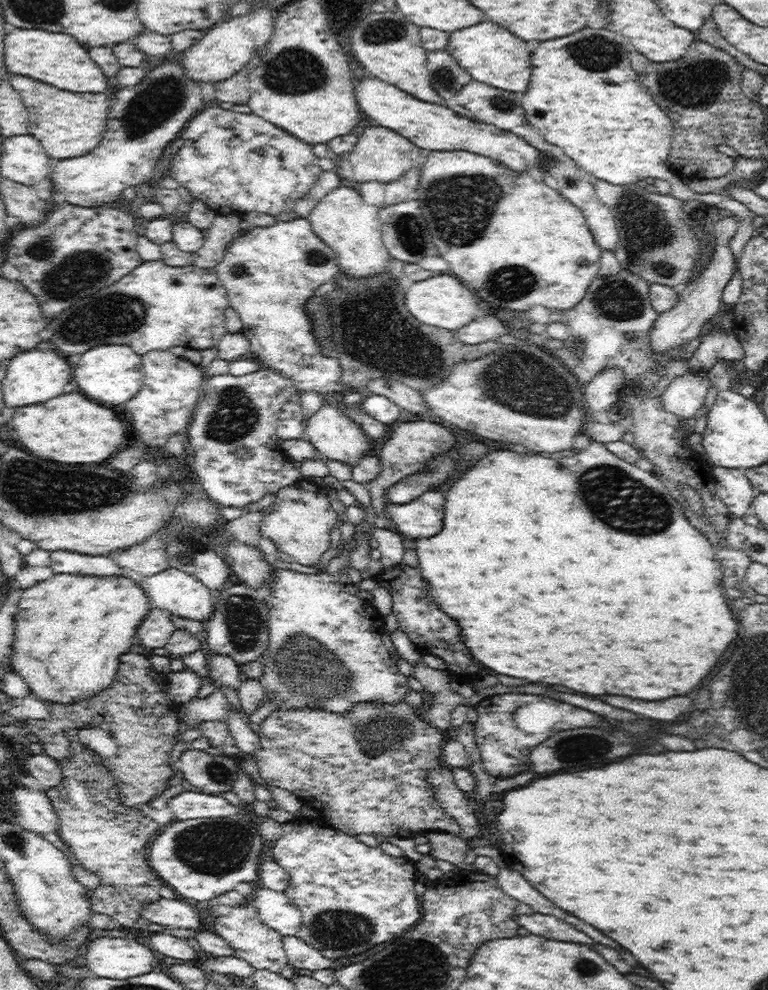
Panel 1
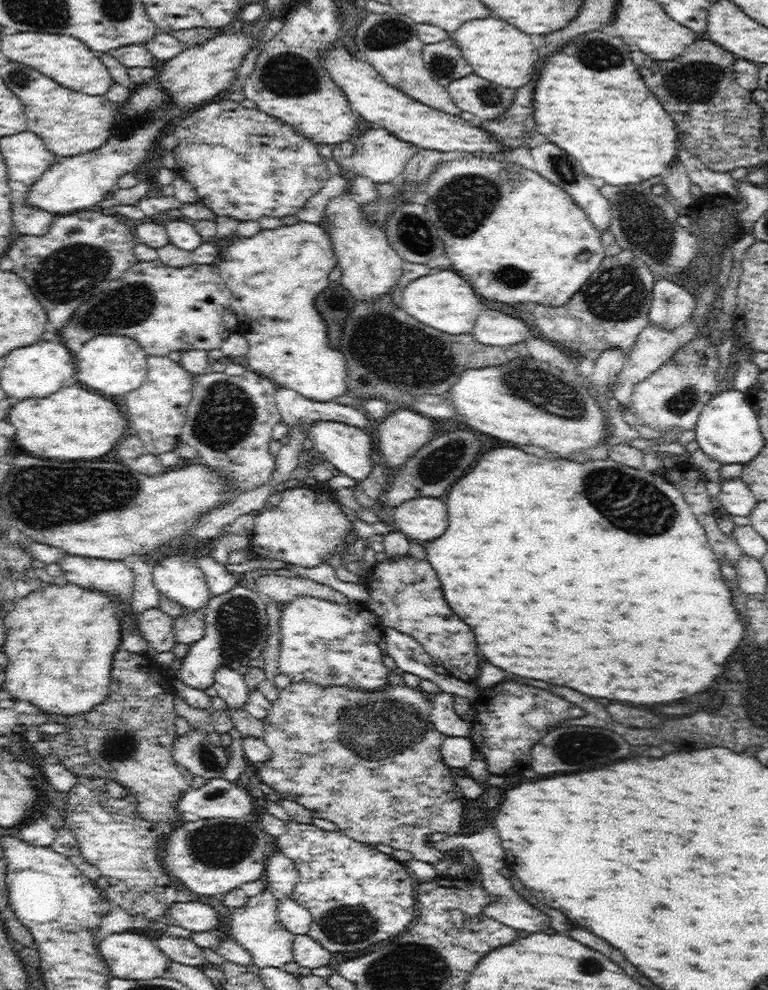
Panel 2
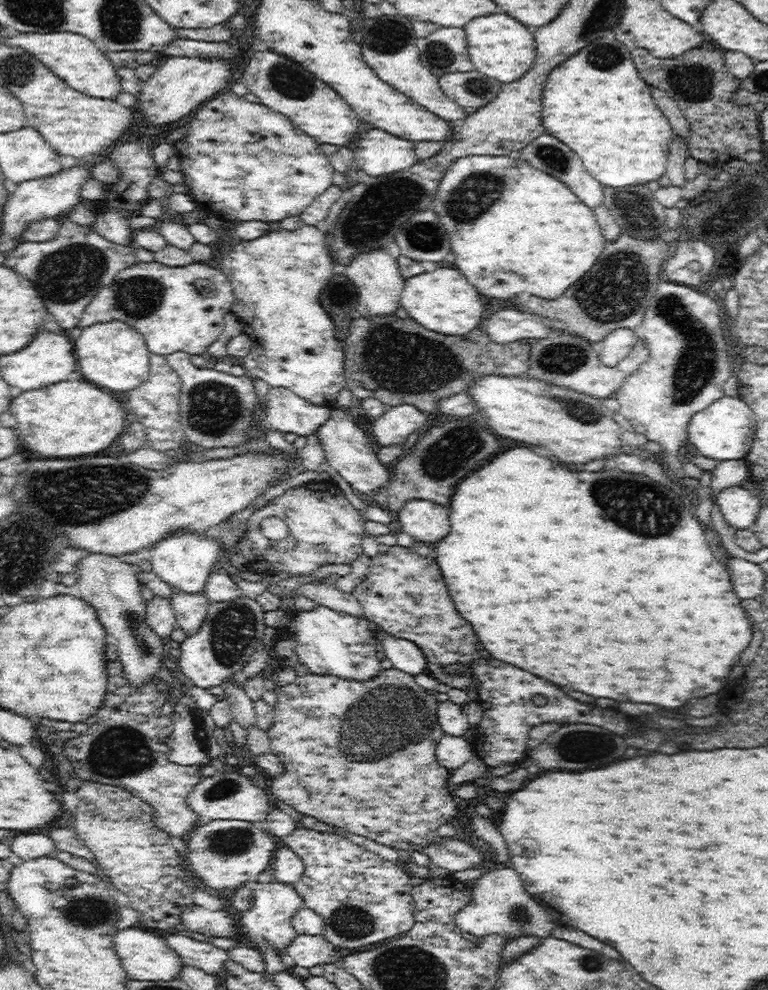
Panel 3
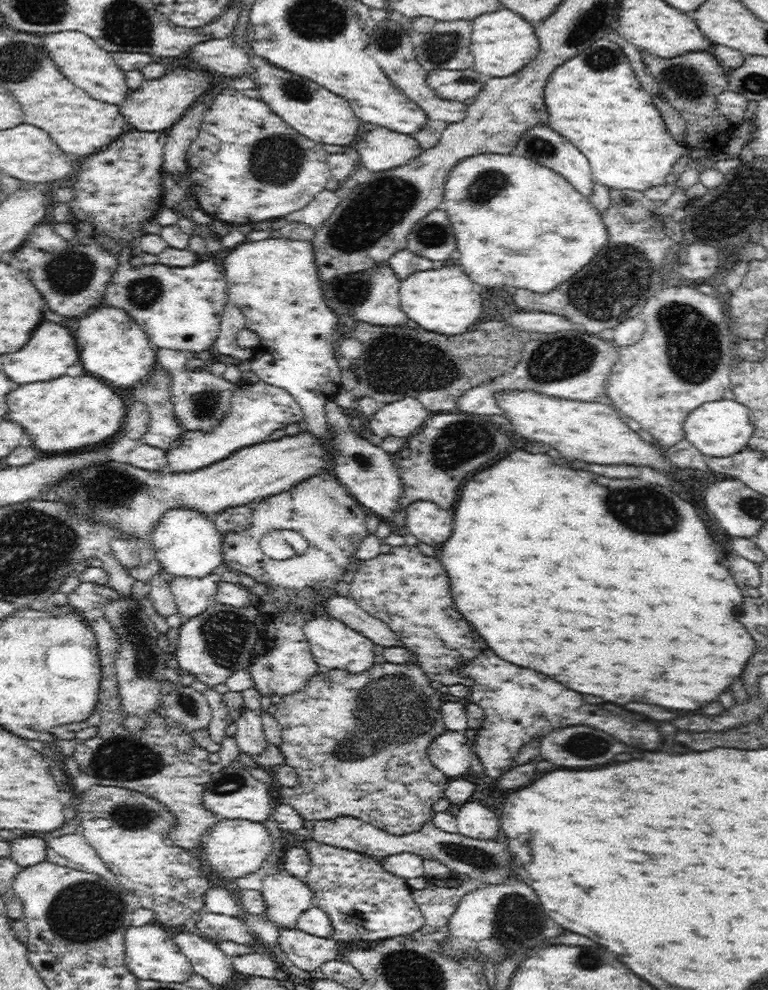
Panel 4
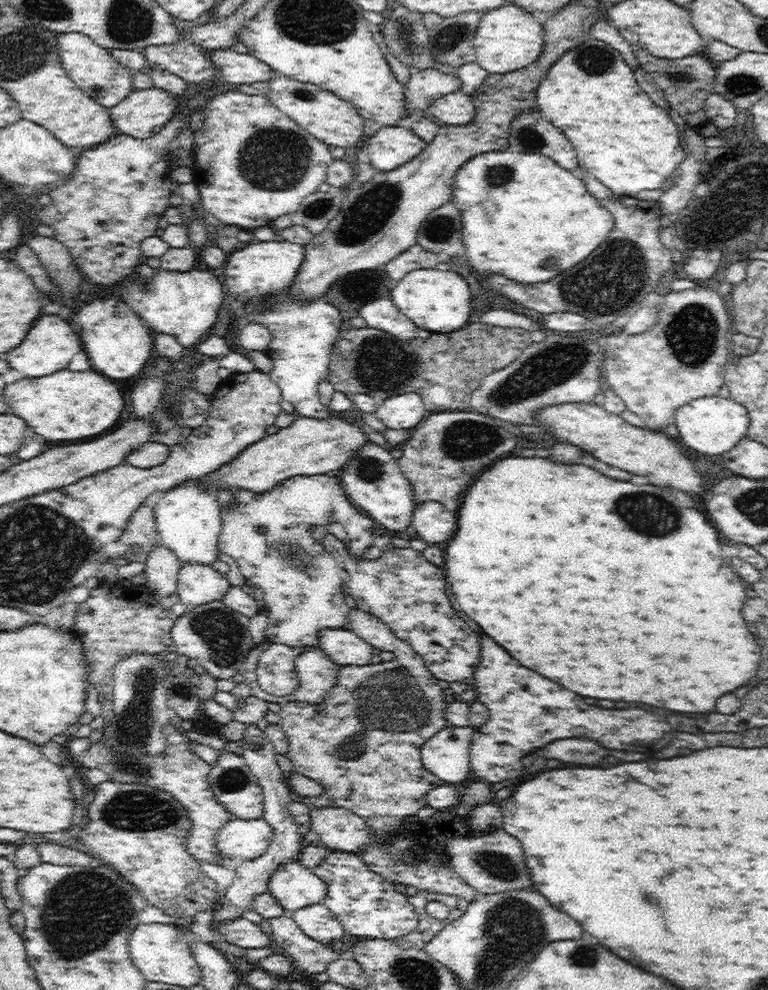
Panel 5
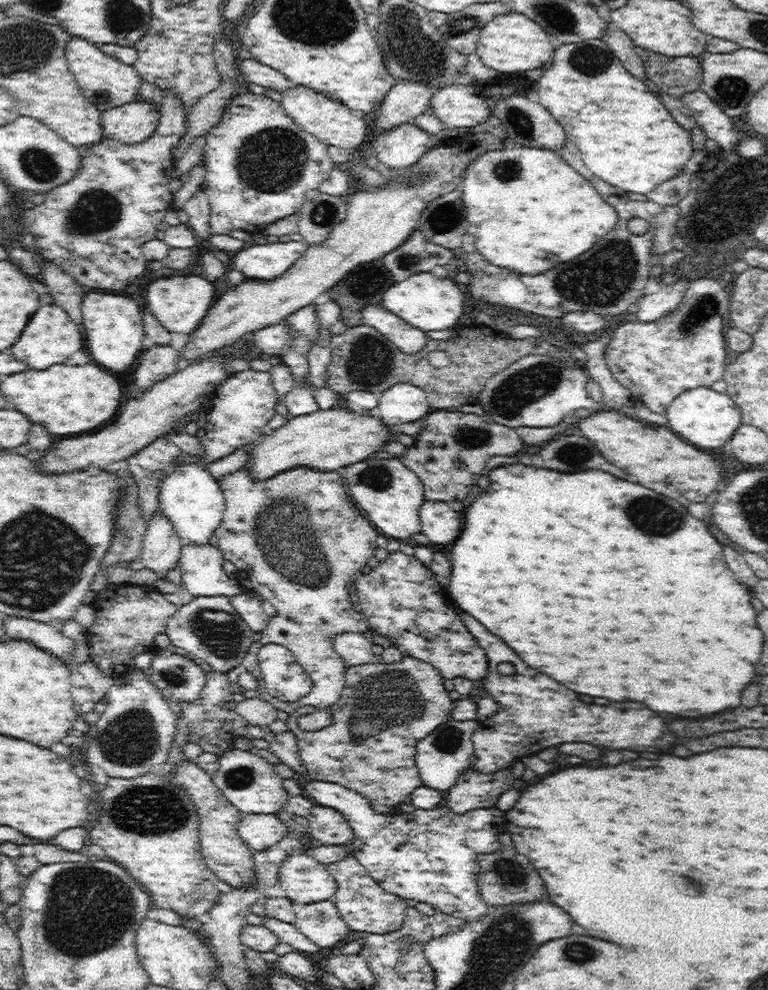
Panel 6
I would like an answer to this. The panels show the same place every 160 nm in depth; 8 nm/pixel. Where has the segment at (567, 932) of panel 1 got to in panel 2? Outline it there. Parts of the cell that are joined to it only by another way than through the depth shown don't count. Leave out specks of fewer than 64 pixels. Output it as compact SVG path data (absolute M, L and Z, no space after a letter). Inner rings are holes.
M494 820L488 823L486 827L482 828L482 832L473 833L470 835L452 834L448 835L444 840L432 844L432 848L437 849L439 852L446 853L448 856L453 855L453 851L458 847L464 847L470 851L472 858L478 865L479 872L482 873L482 887L486 889L488 895L496 897L494 902L490 902L484 908L482 915L497 920L506 926L519 930L526 930L527 932L544 932L550 928L552 920L550 916L546 916L540 910L534 910L531 904L528 904L513 888L510 880L501 873L505 864L504 849L501 845L499 832L495 828Z

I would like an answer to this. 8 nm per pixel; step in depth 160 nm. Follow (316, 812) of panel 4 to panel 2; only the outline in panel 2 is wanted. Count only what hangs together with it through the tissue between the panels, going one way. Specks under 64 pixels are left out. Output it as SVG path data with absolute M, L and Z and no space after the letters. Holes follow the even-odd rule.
M306 681L291 683L279 692L278 699L272 703L268 716L263 718L263 728L264 732L261 738L270 748L272 758L268 762L260 764L260 767L255 768L255 772L262 778L263 783L276 790L283 799L292 799L305 806L312 813L313 818L331 820L340 831L358 842L369 845L386 844L396 850L406 850L413 855L414 859L432 865L447 858L446 853L432 848L432 842L428 840L428 837L434 832L445 832L448 835L459 834L460 826L463 824L464 808L462 808L458 788L456 788L455 778L453 777L455 771L443 761L441 755L441 746L447 736L436 730L431 719L431 702L428 701L426 694L420 688L407 685L391 685L388 682L384 688L380 688L378 691L364 691L363 689L342 686L320 687L318 684Z

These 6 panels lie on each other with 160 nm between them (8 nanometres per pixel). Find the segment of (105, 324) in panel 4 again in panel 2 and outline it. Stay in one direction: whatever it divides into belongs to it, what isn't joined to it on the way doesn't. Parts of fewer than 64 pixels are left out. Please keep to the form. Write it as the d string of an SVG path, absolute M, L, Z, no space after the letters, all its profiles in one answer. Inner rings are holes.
M96 334L88 340L76 354L78 358L76 380L86 386L102 392L104 396L122 396L127 392L136 391L144 384L147 377L146 351L137 340L120 334Z

